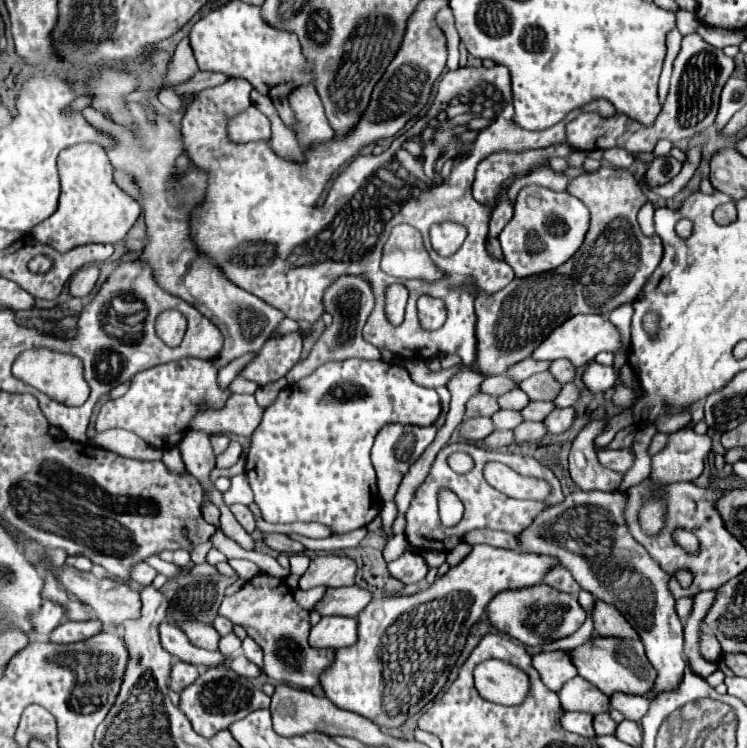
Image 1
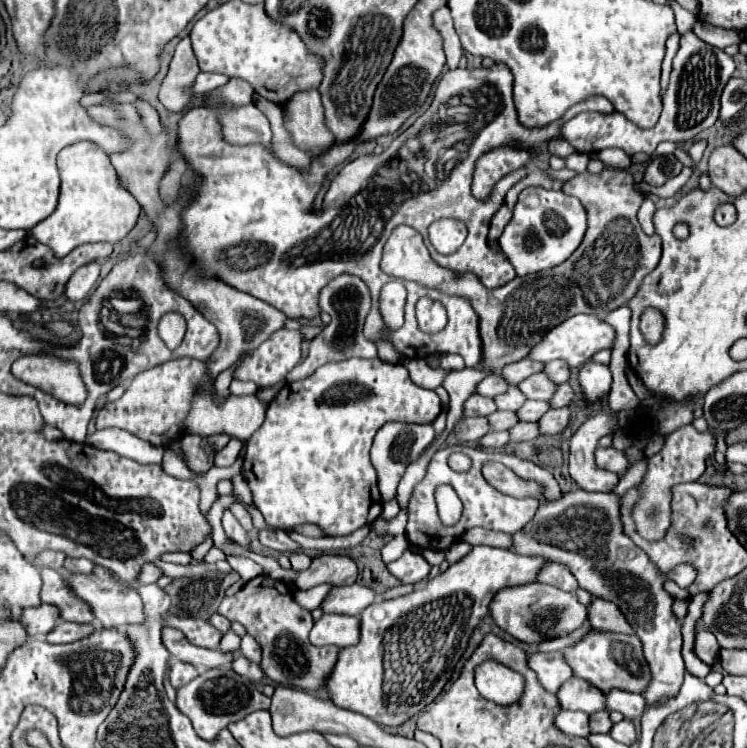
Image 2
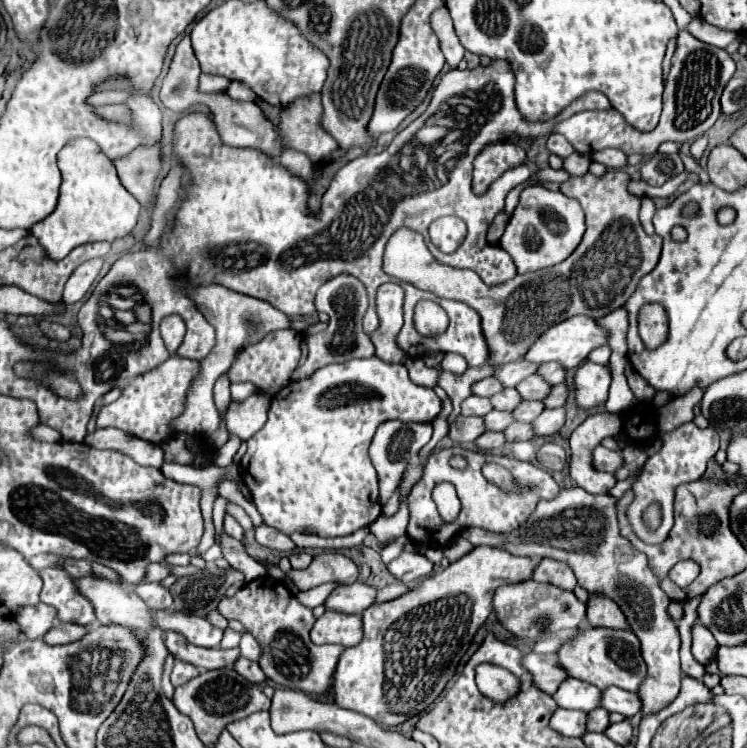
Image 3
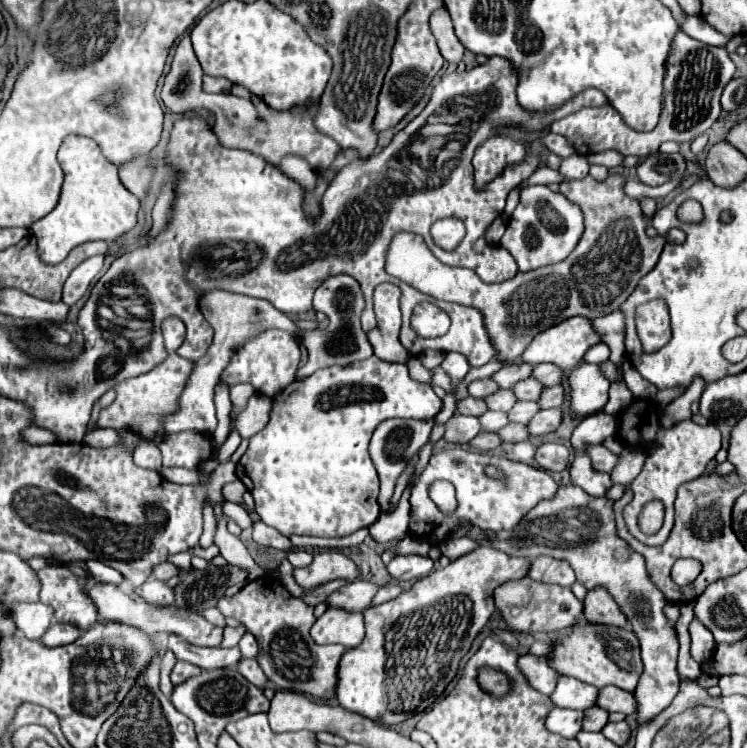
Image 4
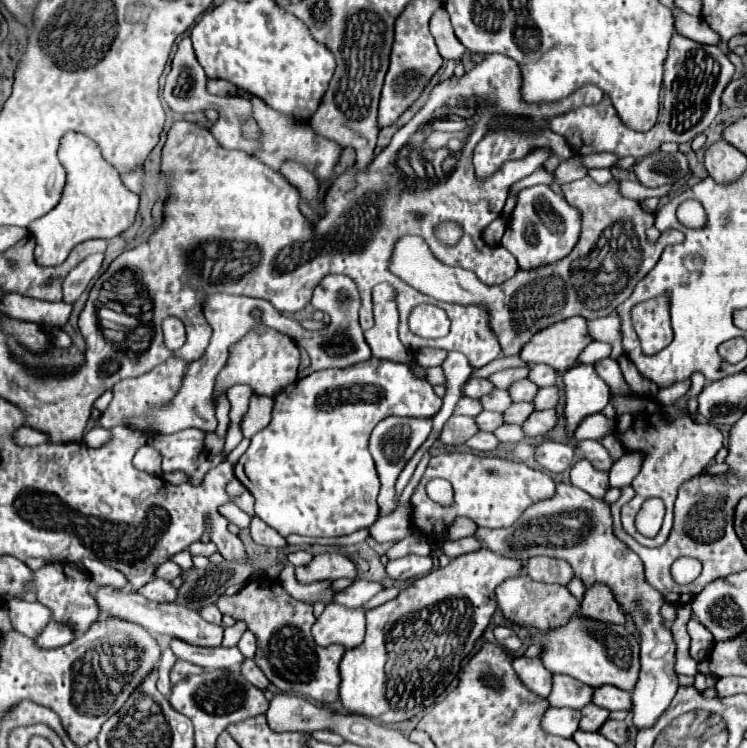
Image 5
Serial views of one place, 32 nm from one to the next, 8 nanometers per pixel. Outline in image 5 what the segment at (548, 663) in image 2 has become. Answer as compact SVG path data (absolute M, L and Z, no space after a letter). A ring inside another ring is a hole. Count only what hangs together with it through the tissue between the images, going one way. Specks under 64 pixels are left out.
M514 658L512 660L516 676L520 676L522 684L536 692L538 696L548 696L552 690L552 674L542 666L540 658Z

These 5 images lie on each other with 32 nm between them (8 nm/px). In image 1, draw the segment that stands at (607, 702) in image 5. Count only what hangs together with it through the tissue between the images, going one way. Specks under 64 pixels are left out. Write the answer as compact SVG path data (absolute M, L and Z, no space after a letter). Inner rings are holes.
M616 692L616 696L610 696L610 710L618 710L624 714L624 718L638 722L646 710L648 710L648 698L646 696L628 696L622 692Z

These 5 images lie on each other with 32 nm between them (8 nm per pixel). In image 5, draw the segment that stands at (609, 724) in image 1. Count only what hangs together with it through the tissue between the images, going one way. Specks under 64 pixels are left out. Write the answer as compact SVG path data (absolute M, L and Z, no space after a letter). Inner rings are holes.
M588 704L588 708L582 708L580 714L582 714L580 728L588 730L588 732L596 732L604 724L604 720L608 718L610 712L604 708L596 708L596 704Z

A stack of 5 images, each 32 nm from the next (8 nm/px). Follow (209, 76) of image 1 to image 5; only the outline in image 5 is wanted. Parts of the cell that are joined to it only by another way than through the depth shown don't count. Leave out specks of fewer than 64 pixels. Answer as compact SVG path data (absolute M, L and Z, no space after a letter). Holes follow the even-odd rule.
M208 80L208 88L218 96L230 96L234 92L234 86L228 80Z

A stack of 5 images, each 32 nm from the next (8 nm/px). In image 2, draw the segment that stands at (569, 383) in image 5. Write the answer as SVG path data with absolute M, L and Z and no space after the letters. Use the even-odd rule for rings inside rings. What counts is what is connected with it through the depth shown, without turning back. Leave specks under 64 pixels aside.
M588 362L580 368L578 372L578 382L582 388L582 400L586 404L596 404L602 402L608 396L610 384L612 384L612 374L608 366L596 364L596 362Z

